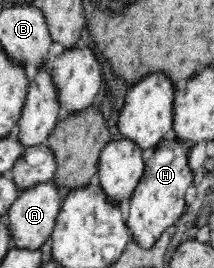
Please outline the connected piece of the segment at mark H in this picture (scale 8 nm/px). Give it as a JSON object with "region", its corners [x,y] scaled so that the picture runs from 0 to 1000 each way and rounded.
{"region":[[[766,522],[682,590],[664,668],[603,743],[598,817],[584,825],[621,899],[673,933],[720,918],[785,847],[822,840],[860,799],[874,772],[860,761],[860,728],[907,657],[879,619],[879,560],[879,549],[841,537],[832,522],[804,530]]]}

